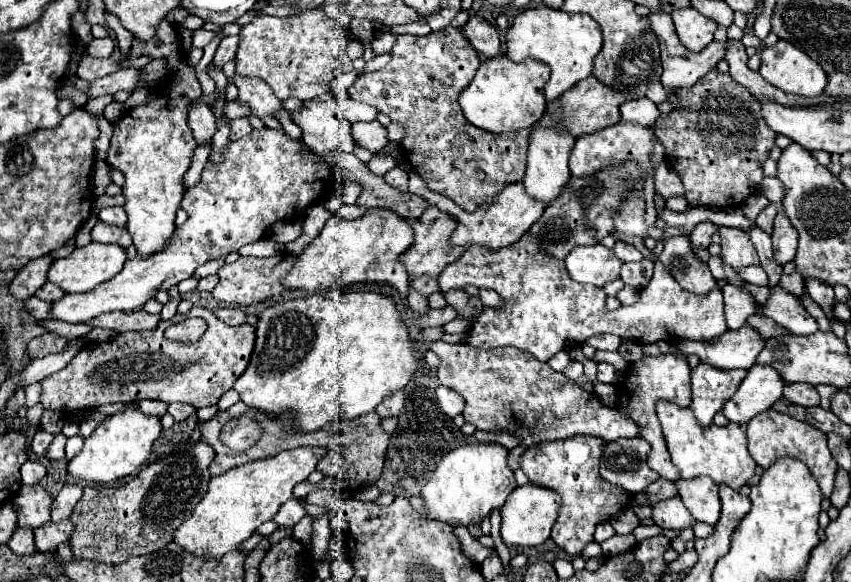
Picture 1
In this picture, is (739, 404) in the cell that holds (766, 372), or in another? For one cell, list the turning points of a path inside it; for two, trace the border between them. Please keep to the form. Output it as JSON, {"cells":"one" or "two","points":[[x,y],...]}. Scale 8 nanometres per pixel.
{"cells":"one","points":[[746,390]]}

